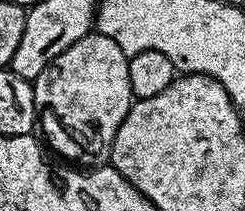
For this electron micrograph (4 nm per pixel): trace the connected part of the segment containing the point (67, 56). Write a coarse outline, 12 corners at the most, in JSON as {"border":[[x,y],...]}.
{"border":[[95,30],[33,82],[42,139],[110,161],[133,103],[128,59]]}

